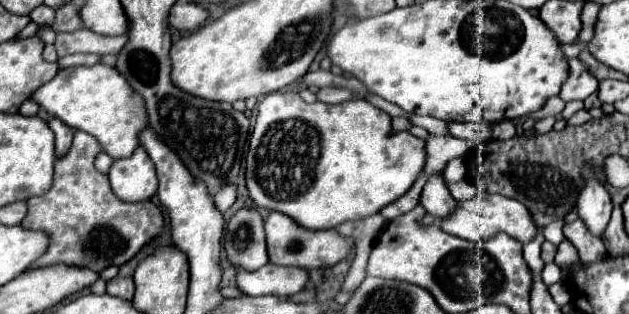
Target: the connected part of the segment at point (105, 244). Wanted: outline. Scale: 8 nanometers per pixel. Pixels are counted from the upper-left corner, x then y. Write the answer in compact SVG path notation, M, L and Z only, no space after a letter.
M75 131L71 149L65 153L65 157L61 155L55 159L53 187L39 197L27 199L27 215L21 221L21 227L41 229L51 235L47 253L35 261L31 269L65 263L89 267L95 273L101 273L109 265L121 265L129 261L163 229L163 215L151 201L129 205L113 195L109 177L95 169L95 157L101 151L103 149L95 137Z

